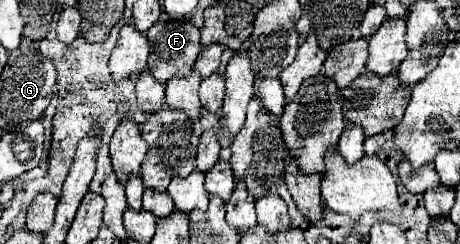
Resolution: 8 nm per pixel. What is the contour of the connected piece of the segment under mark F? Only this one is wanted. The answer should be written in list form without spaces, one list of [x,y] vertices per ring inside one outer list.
[[[157,21],[147,31],[147,41],[151,47],[149,73],[161,83],[167,83],[169,79],[173,79],[177,75],[181,75],[181,77],[189,75],[197,55],[203,49],[199,43],[199,29],[193,27],[189,21]]]

